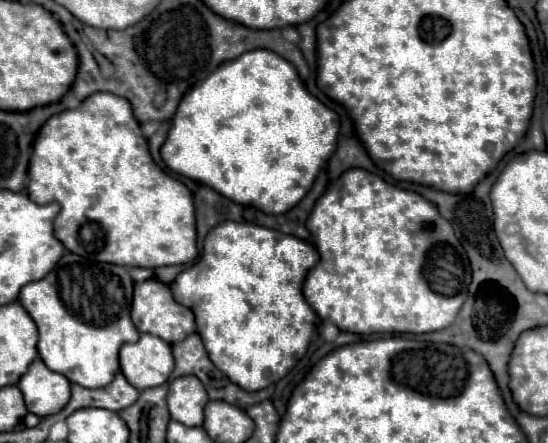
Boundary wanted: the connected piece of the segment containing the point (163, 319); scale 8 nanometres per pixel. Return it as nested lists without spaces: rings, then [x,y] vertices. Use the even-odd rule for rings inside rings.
[[[149,279],[145,283],[135,283],[135,291],[133,291],[133,303],[131,303],[131,321],[133,325],[141,331],[141,333],[149,333],[149,335],[157,335],[161,339],[165,339],[167,343],[177,343],[183,341],[187,335],[191,335],[195,331],[195,319],[193,313],[175,303],[169,285],[165,283],[157,283],[155,279]]]

